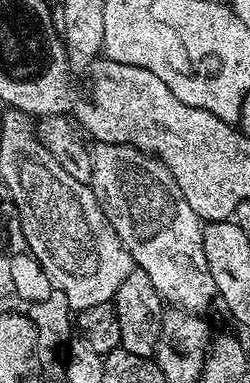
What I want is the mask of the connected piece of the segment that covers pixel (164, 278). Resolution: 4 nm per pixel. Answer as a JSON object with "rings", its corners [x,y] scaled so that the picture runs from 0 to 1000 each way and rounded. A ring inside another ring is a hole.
{"rings":[[[392,371],[368,392],[368,486],[400,504],[404,527],[428,572],[444,582],[444,595],[468,608],[472,624],[500,640],[508,655],[524,666],[528,684],[568,708],[596,715],[596,728],[628,755],[632,765],[680,799],[740,804],[744,812],[804,817],[836,796],[836,781],[864,773],[860,734],[848,723],[848,708],[832,674],[820,671],[816,624],[812,624],[812,582],[796,561],[776,556],[756,538],[756,525],[740,522],[740,509],[724,501],[720,483],[692,467],[692,457],[672,436],[632,415],[632,407],[600,397],[564,394],[540,381],[508,373],[400,373]]]}

